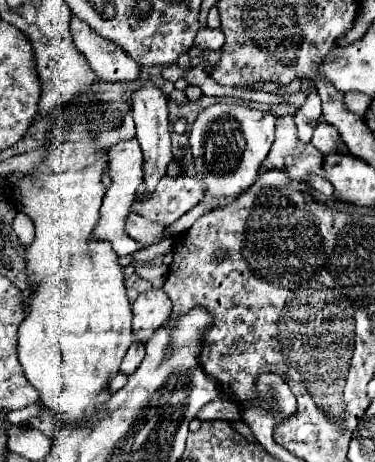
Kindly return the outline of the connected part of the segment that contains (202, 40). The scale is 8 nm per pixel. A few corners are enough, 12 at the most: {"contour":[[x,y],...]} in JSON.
{"contour":[[199,29],[191,57],[201,55],[205,49],[217,51],[225,43],[223,31]]}

